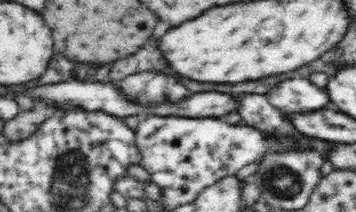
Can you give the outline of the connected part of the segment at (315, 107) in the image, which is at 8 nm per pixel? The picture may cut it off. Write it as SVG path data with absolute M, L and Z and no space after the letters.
M290 79L280 83L268 93L268 99L287 115L303 115L332 108L326 89L320 89L306 79Z

